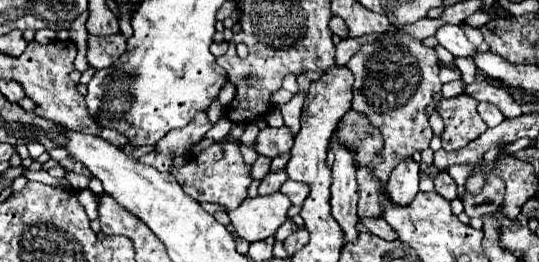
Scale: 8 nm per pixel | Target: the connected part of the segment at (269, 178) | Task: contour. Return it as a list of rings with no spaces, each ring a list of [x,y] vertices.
[[[276,170],[276,172],[268,172],[264,176],[264,180],[260,182],[260,188],[258,192],[260,194],[272,194],[272,192],[278,192],[282,182],[286,182],[288,176],[286,176],[286,170]]]

